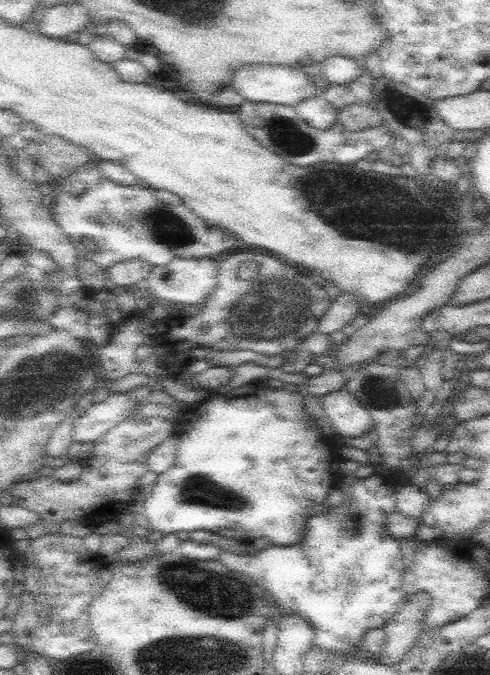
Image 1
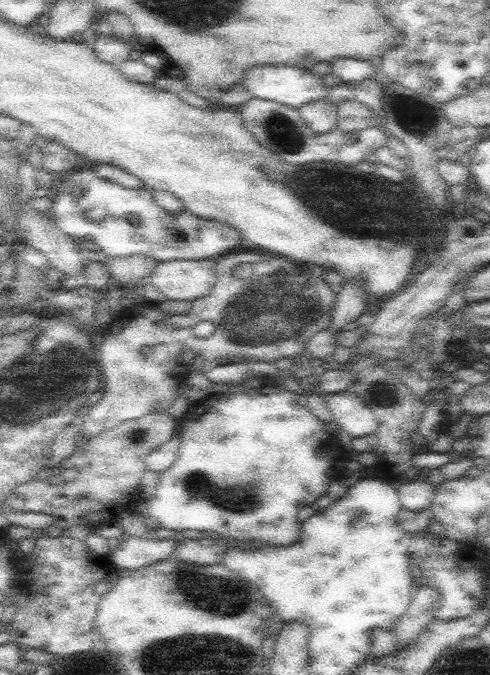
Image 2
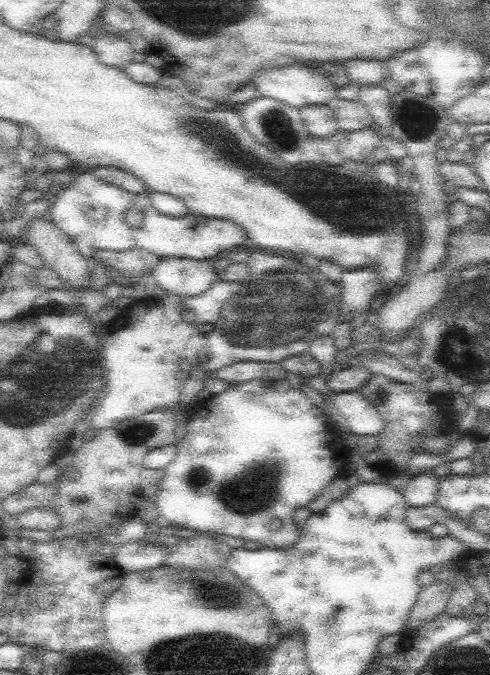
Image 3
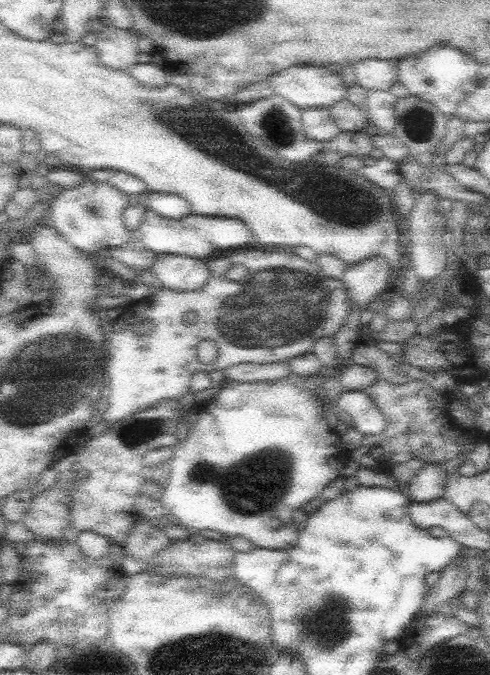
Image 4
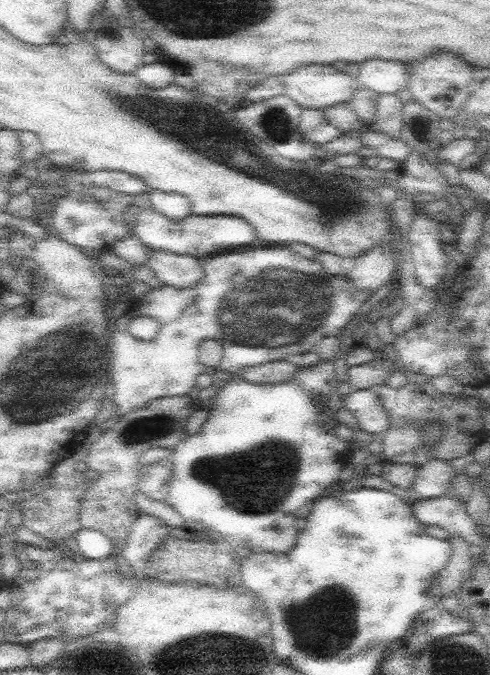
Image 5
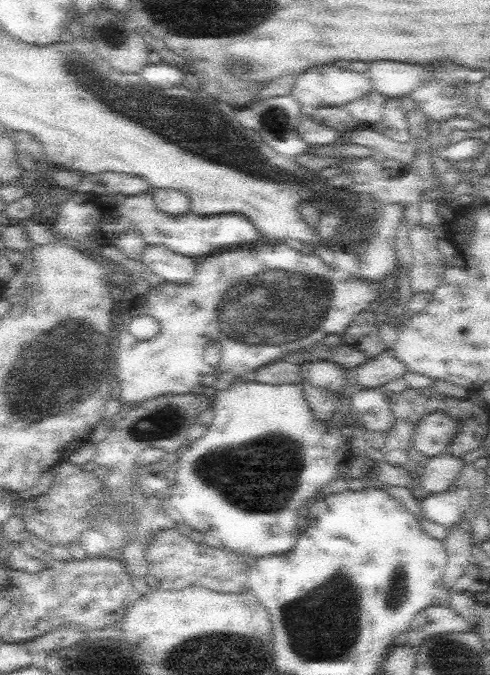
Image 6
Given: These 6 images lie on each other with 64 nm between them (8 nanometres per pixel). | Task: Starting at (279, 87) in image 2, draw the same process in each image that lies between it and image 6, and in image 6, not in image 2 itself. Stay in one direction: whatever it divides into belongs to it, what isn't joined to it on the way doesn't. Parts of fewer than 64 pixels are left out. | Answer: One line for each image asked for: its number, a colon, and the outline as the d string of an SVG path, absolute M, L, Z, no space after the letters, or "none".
3: M301 66L265 68L265 70L259 70L249 84L257 88L261 98L275 98L297 110L311 106L311 104L327 104L337 94L337 88L329 82L329 74L319 68L301 68Z
4: M315 66L285 68L281 72L275 72L275 74L267 76L261 82L269 84L269 88L273 90L273 96L283 96L287 102L295 104L299 110L305 110L305 108L331 108L333 104L343 100L345 94L347 94L347 84L341 82L339 74L335 74L329 68L315 68Z
5: M311 64L295 68L289 74L281 74L281 86L283 94L299 104L301 110L325 110L335 104L349 102L361 82L337 72L333 66Z
6: M333 64L327 66L317 66L317 68L307 68L305 72L295 74L293 86L291 86L291 96L295 96L295 100L299 100L301 110L319 110L319 108L333 108L333 106L347 106L349 102L363 98L365 94L369 94L373 90L371 80L361 72L349 72L349 70L341 70Z

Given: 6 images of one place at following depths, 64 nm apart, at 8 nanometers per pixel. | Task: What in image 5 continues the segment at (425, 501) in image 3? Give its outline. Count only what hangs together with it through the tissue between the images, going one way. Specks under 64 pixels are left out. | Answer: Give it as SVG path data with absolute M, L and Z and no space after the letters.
M429 460L423 466L419 466L413 486L409 494L419 500L431 500L449 494L451 480L457 478L451 462L447 460Z

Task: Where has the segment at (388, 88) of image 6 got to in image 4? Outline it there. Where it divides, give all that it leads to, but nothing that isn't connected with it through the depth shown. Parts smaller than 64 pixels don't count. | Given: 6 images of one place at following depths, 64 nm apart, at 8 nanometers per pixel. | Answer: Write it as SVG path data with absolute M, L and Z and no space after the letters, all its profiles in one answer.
M363 60L351 64L355 82L367 92L389 92L397 82L395 60Z

